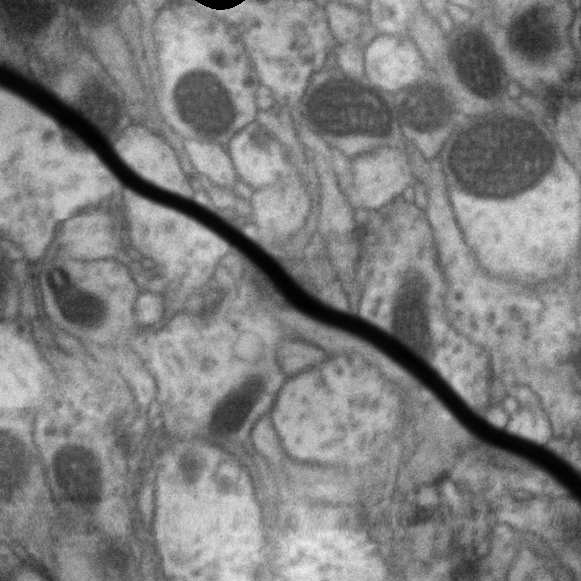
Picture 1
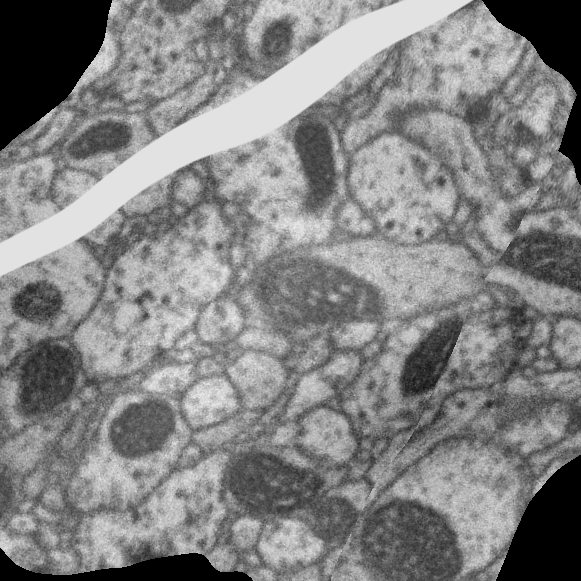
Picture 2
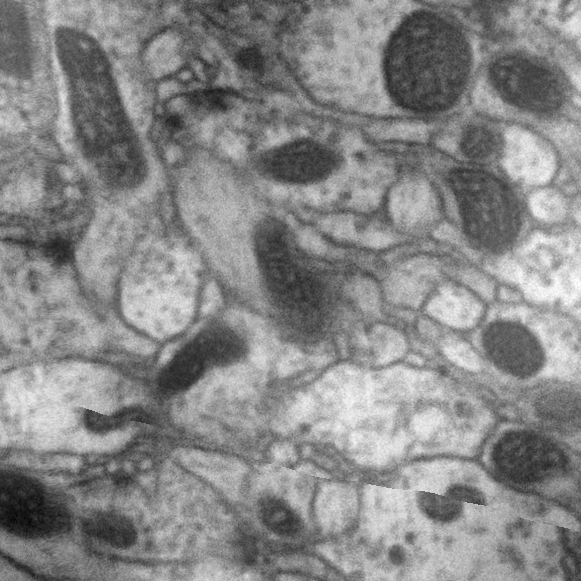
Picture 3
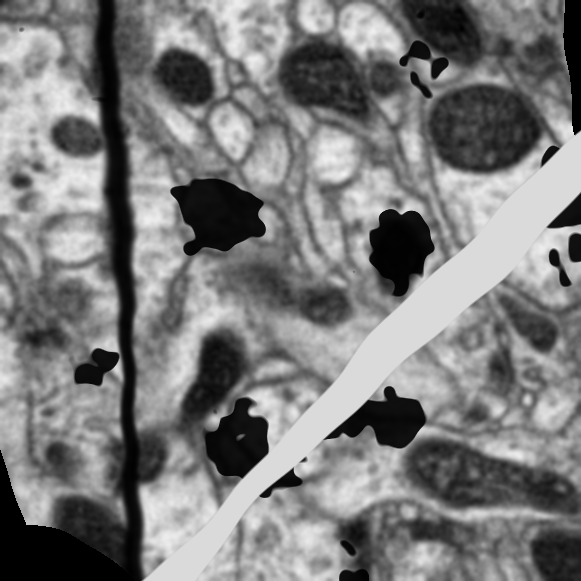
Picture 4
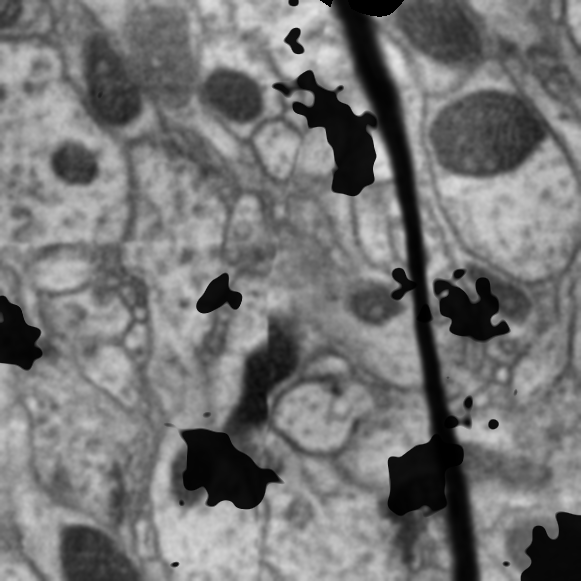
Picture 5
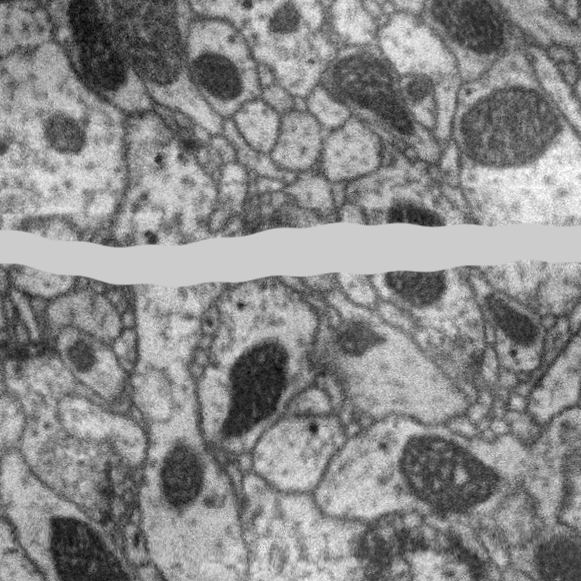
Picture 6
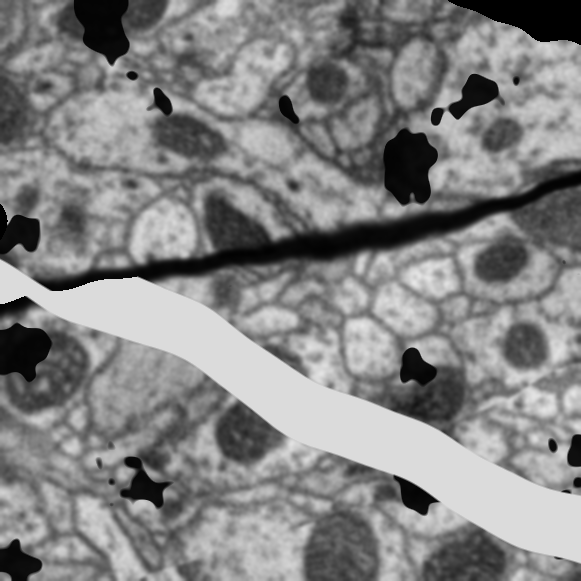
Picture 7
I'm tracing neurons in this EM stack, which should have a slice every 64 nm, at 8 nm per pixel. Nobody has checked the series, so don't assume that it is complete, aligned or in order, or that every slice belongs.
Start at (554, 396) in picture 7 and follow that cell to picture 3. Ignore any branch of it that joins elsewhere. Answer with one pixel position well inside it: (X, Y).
(547, 204)

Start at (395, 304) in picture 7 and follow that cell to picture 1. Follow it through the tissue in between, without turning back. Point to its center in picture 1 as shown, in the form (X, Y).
(282, 210)

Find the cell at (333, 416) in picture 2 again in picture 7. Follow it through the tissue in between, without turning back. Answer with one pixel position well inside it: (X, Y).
(370, 352)

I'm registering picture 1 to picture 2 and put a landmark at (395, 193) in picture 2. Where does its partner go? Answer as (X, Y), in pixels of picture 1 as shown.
(327, 403)

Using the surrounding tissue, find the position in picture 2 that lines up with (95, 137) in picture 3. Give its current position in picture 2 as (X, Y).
(541, 244)

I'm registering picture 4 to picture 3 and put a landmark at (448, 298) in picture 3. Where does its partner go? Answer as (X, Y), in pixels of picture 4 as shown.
(243, 135)

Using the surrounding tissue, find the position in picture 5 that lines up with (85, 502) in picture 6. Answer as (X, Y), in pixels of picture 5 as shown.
(93, 505)

